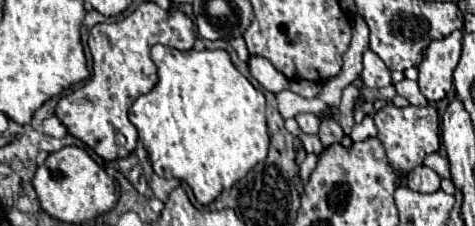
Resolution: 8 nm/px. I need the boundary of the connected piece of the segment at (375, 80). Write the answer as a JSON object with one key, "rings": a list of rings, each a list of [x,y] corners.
{"rings":[[[366,51],[364,53],[364,69],[362,69],[362,81],[366,87],[386,87],[392,83],[390,79],[390,69],[384,65],[384,61],[374,53]]]}

